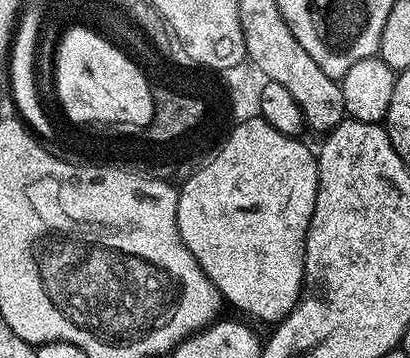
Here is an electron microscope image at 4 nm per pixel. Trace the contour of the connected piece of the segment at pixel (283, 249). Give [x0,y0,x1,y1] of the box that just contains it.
[177,118,319,322]

